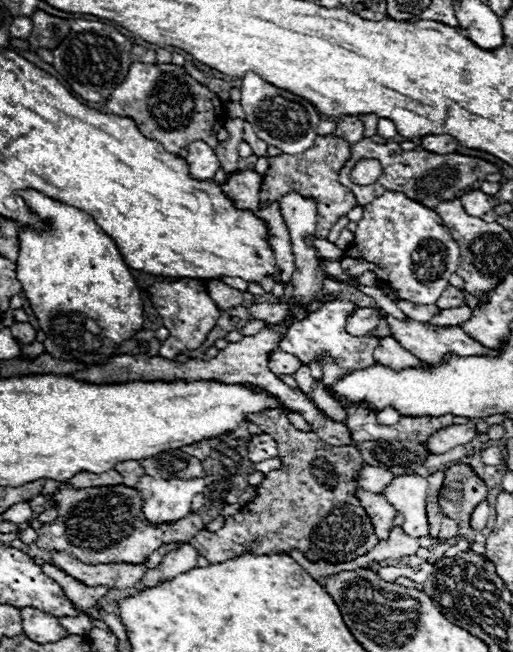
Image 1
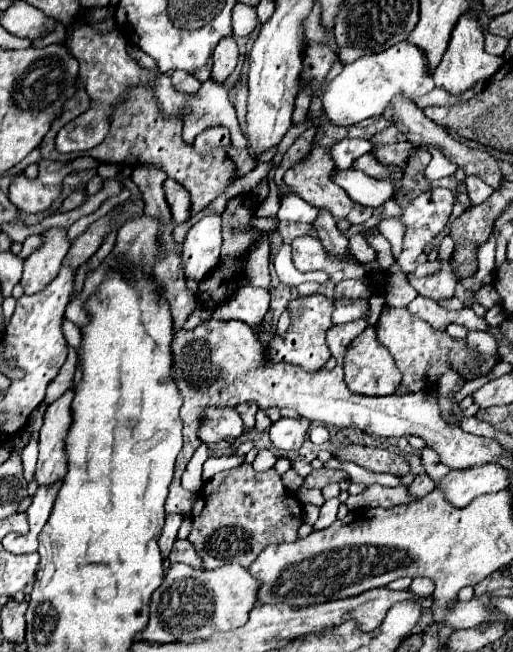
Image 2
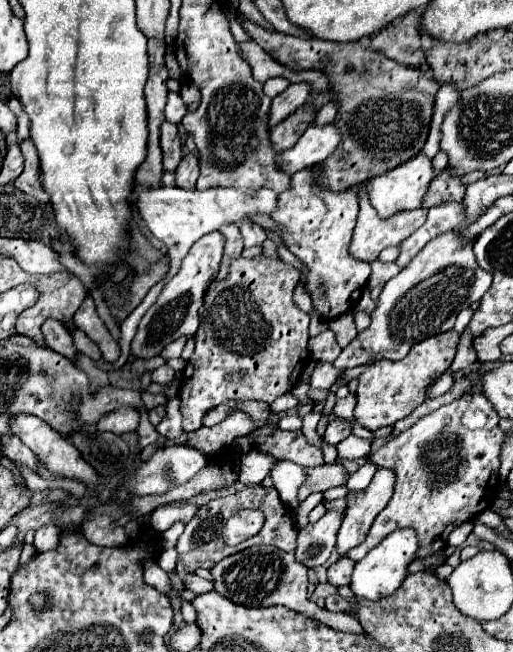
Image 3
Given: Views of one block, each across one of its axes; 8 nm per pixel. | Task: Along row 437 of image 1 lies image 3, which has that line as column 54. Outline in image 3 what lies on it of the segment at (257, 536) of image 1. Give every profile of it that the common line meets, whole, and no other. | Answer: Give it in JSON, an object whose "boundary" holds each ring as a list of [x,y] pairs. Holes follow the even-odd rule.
{"boundary":[[[54,272],[40,276],[40,298],[28,310],[24,310],[16,322],[16,332],[26,334],[46,346],[40,326],[46,318],[70,318],[86,298],[84,284],[70,272]]]}

